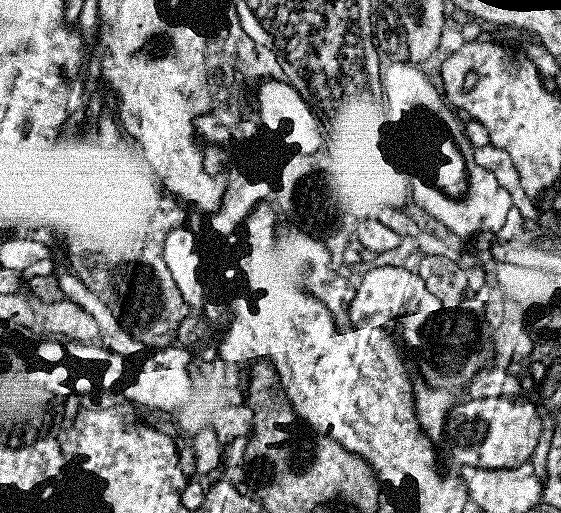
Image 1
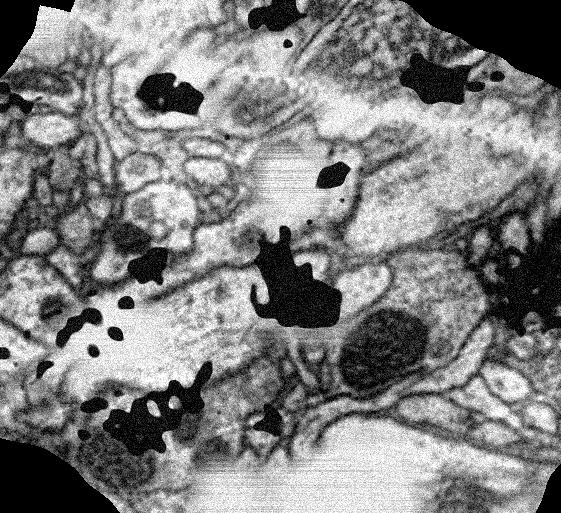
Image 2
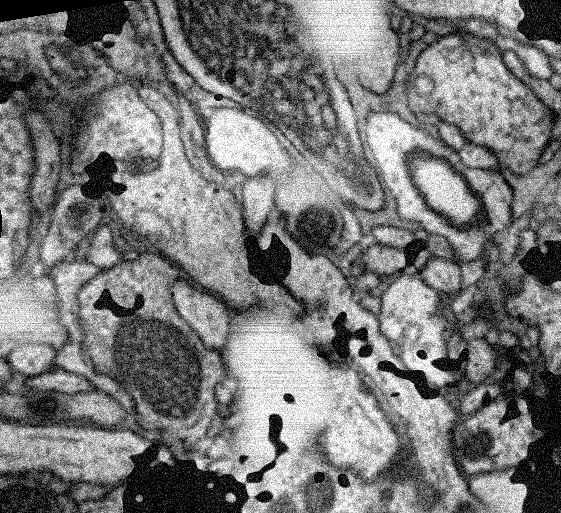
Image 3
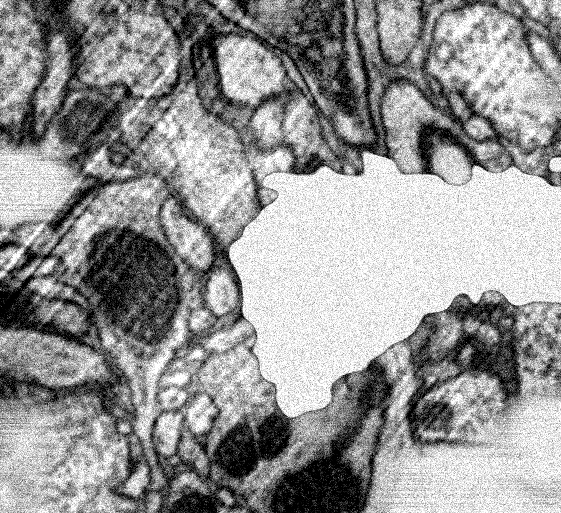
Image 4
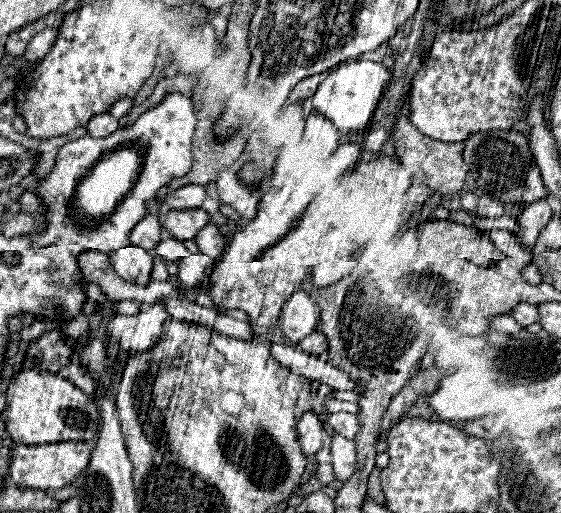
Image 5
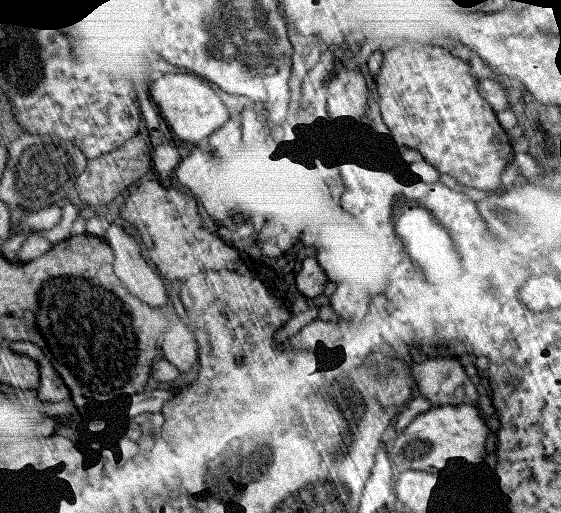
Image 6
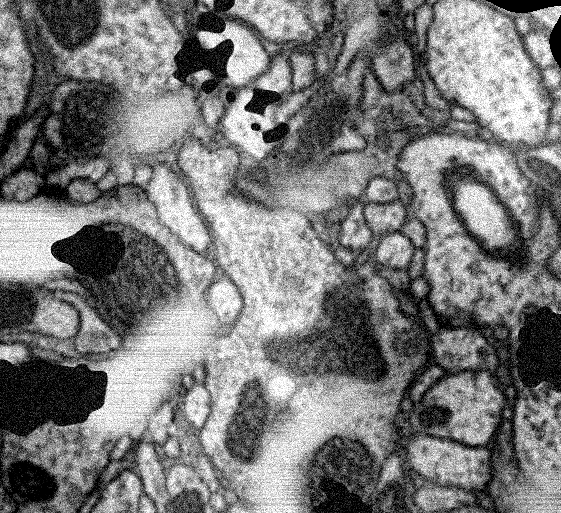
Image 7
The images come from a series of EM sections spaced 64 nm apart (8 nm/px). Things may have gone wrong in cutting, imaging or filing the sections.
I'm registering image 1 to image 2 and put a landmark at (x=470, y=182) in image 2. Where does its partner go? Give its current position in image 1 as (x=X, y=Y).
(x=151, y=106)

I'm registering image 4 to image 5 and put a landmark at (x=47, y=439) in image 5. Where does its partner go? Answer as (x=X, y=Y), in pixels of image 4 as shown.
(x=461, y=439)

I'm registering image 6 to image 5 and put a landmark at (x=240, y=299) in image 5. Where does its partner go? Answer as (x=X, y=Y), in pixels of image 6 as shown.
(x=238, y=331)

